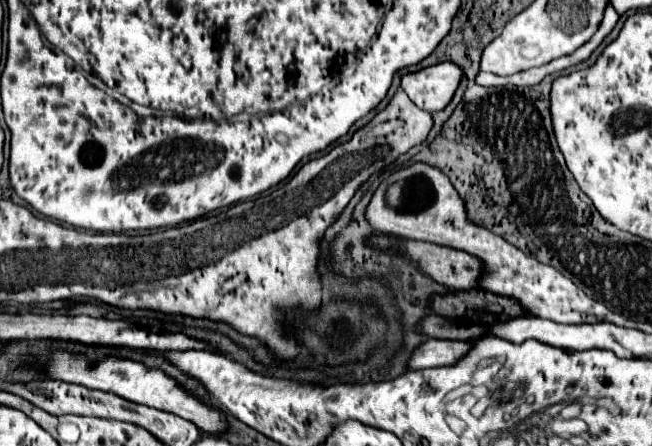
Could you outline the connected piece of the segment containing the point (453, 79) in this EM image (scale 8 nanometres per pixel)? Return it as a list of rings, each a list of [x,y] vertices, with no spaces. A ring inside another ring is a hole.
[[[437,63],[435,67],[425,67],[425,69],[401,75],[401,89],[409,95],[409,99],[417,107],[421,107],[423,111],[435,113],[435,111],[441,111],[451,101],[457,85],[461,81],[461,75],[463,75],[463,71],[455,63]]]

